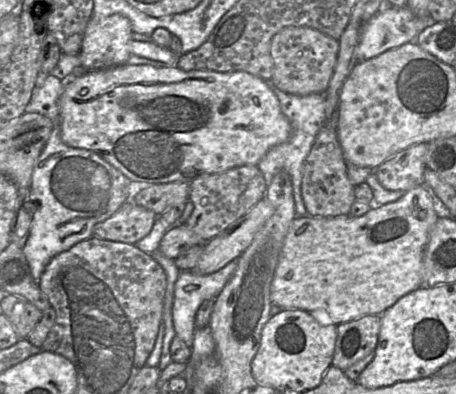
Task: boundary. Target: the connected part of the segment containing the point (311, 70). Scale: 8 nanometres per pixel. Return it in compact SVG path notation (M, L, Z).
M285 27L271 39L270 55L273 60L273 75L270 80L280 90L290 94L325 93L335 68L338 51L338 39L309 27Z

